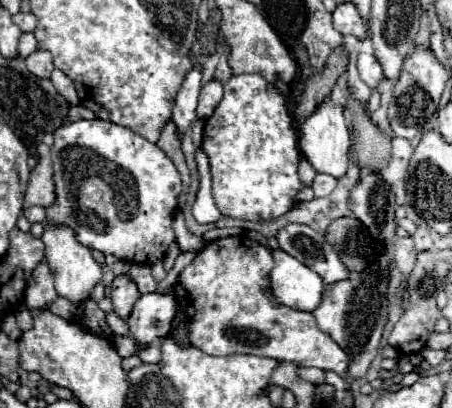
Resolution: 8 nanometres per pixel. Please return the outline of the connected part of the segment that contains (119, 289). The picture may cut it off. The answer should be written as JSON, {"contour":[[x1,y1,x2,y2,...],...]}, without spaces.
{"contour":[[129,273,125,275,117,275,111,283,111,301,113,301,113,307,115,307,115,313,121,317,121,319,127,319,133,305,137,303,137,299,141,297,135,281,129,277]]}

